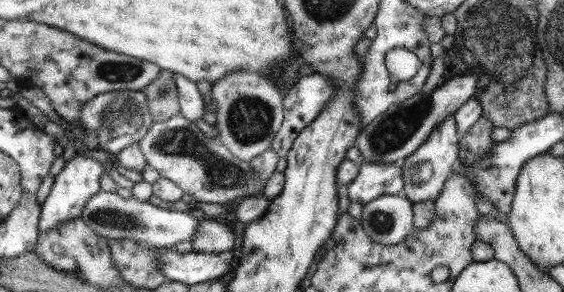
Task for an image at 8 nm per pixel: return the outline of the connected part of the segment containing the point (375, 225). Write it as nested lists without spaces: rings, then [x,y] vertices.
[[[402,195],[378,197],[362,206],[360,225],[372,242],[396,245],[413,231],[412,205]]]

